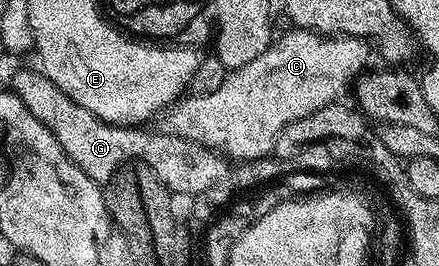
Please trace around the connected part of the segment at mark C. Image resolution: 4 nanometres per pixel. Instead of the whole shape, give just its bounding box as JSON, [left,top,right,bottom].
[157,28,369,162]

